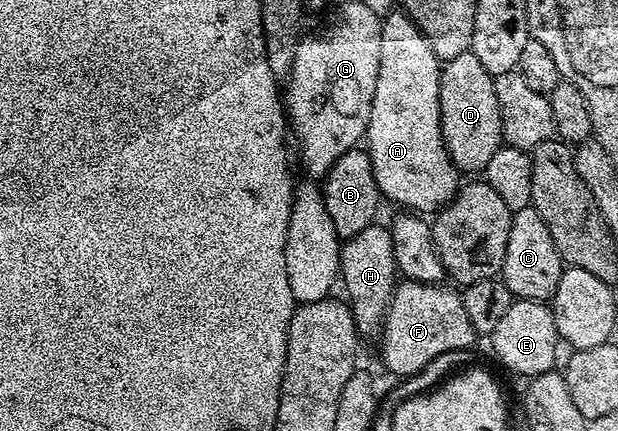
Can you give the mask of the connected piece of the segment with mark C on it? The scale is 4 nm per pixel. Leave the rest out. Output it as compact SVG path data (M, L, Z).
M532 206L515 211L510 224L510 240L506 240L506 260L502 271L502 281L506 288L510 288L513 299L525 298L531 302L551 299L565 269L566 263L550 236L550 228L546 228L546 220L542 220Z

